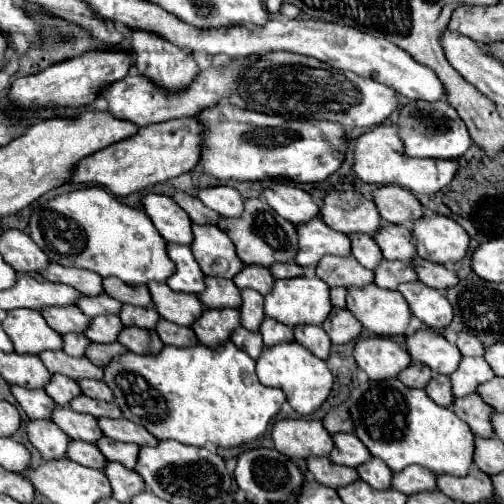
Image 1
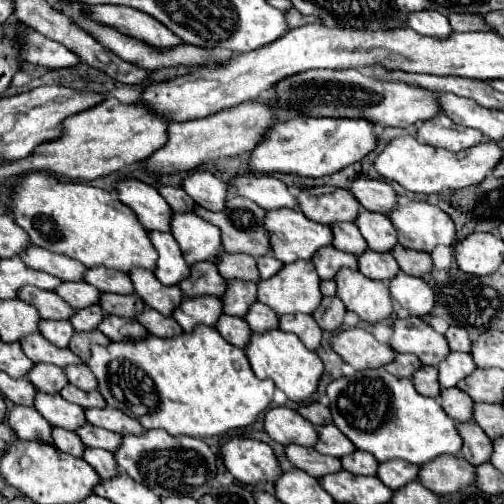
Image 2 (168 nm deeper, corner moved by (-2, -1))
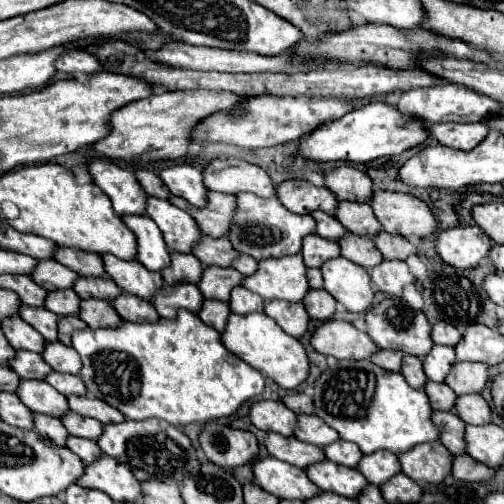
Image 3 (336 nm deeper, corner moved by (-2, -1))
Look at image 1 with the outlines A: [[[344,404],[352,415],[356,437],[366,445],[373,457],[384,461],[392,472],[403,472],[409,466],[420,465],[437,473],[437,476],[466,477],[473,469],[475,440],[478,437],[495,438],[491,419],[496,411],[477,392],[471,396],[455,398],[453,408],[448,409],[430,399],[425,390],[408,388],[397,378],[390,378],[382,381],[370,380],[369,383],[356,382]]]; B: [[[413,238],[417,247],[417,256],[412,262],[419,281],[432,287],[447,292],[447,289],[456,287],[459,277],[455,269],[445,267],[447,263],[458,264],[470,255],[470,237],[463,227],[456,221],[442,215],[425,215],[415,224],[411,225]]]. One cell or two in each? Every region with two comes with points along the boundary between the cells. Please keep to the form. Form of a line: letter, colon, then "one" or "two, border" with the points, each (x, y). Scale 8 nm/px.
A: two, border (453, 408), (452, 410), (477, 437)
B: two, border (417, 256), (431, 260), (444, 265)

